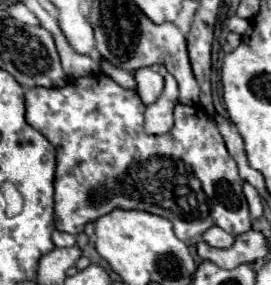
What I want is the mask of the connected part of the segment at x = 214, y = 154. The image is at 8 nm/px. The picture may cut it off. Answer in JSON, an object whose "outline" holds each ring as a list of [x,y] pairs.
{"outline":[[[104,73],[70,79],[64,87],[54,87],[54,89],[30,87],[30,89],[26,89],[26,121],[32,127],[42,129],[44,135],[48,137],[48,141],[56,147],[56,179],[54,179],[54,225],[56,225],[56,229],[78,235],[78,233],[82,233],[82,229],[84,229],[84,225],[88,221],[96,221],[98,217],[110,213],[112,209],[122,207],[122,209],[142,209],[142,211],[156,213],[156,215],[162,215],[162,217],[170,219],[172,225],[174,225],[176,237],[180,237],[182,241],[190,241],[190,239],[200,237],[212,225],[218,225],[218,227],[222,227],[224,231],[228,231],[232,235],[240,235],[240,233],[248,231],[252,227],[252,219],[250,219],[250,213],[248,213],[246,197],[242,193],[244,181],[240,179],[236,161],[230,157],[230,153],[228,153],[228,149],[224,145],[224,139],[222,139],[216,123],[208,117],[208,113],[202,107],[178,103],[176,109],[174,109],[174,127],[164,135],[152,137],[152,135],[144,133],[144,109],[146,109],[146,105],[140,101],[140,97],[138,97],[138,93],[134,89],[120,87],[112,77],[108,77]]]}

